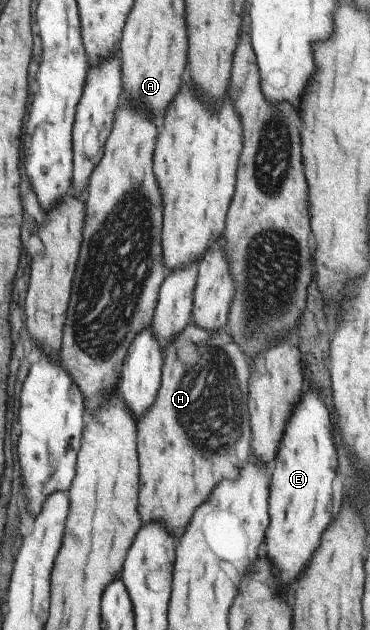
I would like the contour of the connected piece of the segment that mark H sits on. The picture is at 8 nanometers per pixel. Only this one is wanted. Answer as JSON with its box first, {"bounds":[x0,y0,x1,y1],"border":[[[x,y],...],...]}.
{"bounds":[136,322,251,535],"border":[[[190,322],[182,329],[182,332],[165,348],[164,358],[161,366],[161,379],[156,395],[156,400],[152,403],[150,409],[143,414],[139,421],[136,421],[136,442],[137,442],[137,463],[140,466],[140,482],[138,482],[138,514],[142,520],[142,525],[148,523],[160,523],[166,526],[166,530],[172,535],[175,531],[184,530],[188,526],[193,512],[204,503],[210,496],[215,486],[222,480],[228,479],[233,481],[237,478],[239,468],[246,463],[251,457],[251,430],[246,424],[248,420],[248,410],[246,410],[246,392],[248,392],[248,362],[242,358],[242,353],[236,348],[236,344],[228,338],[225,328],[222,331],[208,331],[198,329]]]}

